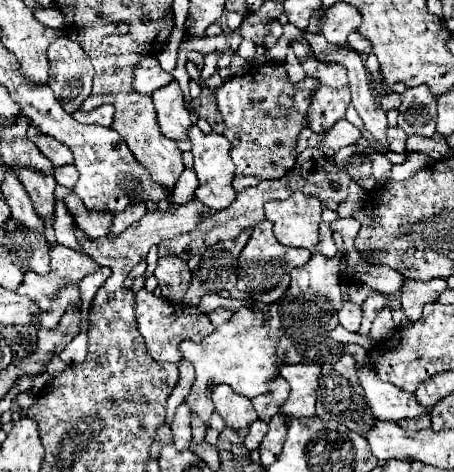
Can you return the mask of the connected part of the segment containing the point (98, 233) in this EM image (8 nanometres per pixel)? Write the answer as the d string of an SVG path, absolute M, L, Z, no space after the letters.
M71 192L63 202L65 202L67 210L73 214L77 228L79 228L89 240L107 236L109 224L111 224L111 220L113 220L113 214L111 214L111 212L87 210L85 204L81 202L81 198L79 198L75 192Z

